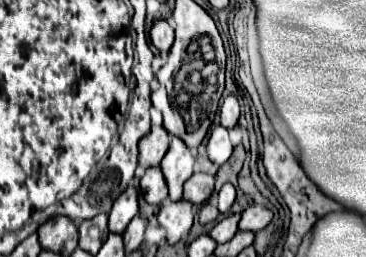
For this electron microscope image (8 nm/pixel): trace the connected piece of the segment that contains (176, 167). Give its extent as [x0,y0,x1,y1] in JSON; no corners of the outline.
[161,139,195,201]

